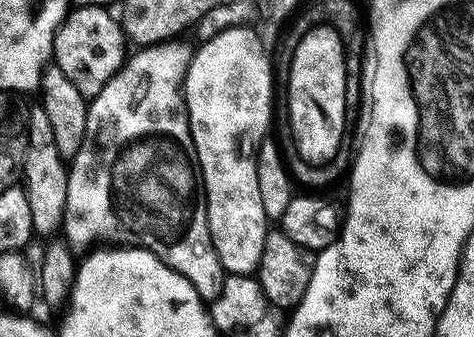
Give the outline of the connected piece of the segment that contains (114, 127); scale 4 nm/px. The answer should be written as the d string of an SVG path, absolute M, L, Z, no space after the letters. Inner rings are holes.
M179 40L158 44L156 46L138 49L137 54L130 53L125 59L125 64L121 70L107 80L103 92L95 96L89 102L89 111L87 112L87 132L83 136L83 144L79 152L71 160L69 166L69 183L67 184L67 204L65 205L65 221L63 223L63 237L70 247L77 246L88 247L95 244L99 238L105 244L120 244L125 248L140 248L150 250L163 264L167 264L179 276L183 276L193 285L195 292L199 292L202 300L212 300L217 297L221 290L221 283L225 281L226 271L221 269L221 261L213 247L211 232L207 224L204 205L199 201L199 171L195 165L195 155L191 149L189 140L189 122L185 115L185 100L183 97L183 85L185 81L185 72L189 67L189 61L193 58L194 47L179 43Z

